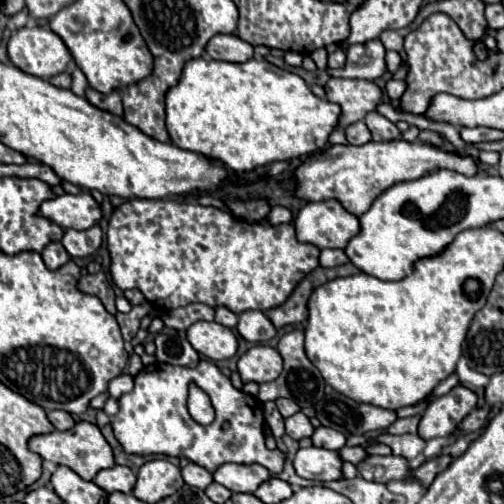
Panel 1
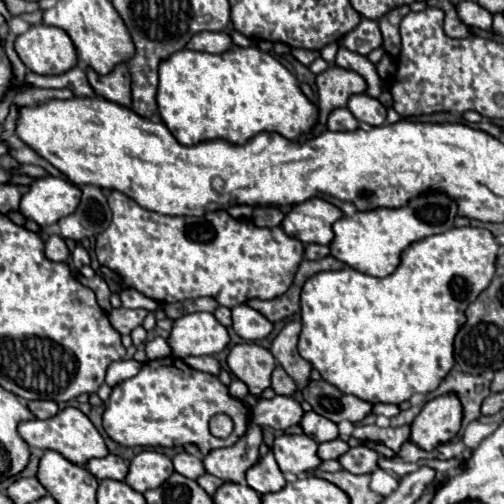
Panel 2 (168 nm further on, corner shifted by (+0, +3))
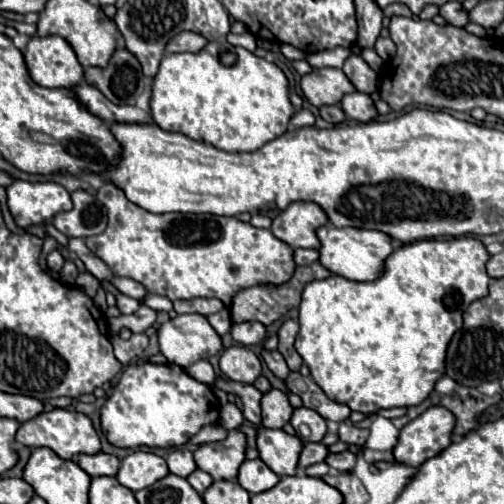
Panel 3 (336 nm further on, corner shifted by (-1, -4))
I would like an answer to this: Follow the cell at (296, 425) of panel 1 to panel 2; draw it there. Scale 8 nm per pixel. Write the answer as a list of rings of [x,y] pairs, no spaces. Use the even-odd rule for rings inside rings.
[[[274,396],[272,400],[260,400],[252,410],[252,422],[258,426],[272,426],[276,430],[286,430],[300,424],[304,416],[302,406],[290,396]]]

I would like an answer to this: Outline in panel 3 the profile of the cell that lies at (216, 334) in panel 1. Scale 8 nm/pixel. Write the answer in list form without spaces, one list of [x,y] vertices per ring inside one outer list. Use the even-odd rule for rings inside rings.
[[[197,313],[175,315],[159,327],[157,337],[167,361],[183,369],[221,351],[221,337],[209,321]]]

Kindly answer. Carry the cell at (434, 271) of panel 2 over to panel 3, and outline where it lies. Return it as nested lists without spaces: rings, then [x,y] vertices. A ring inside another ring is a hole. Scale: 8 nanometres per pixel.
[[[473,237],[423,239],[395,249],[385,259],[383,271],[375,281],[357,283],[339,275],[311,281],[299,305],[301,331],[297,333],[295,349],[309,367],[313,381],[329,399],[345,403],[351,411],[359,413],[419,405],[445,373],[445,351],[449,339],[461,329],[465,307],[473,299],[487,295],[487,261],[489,253],[485,245]]]

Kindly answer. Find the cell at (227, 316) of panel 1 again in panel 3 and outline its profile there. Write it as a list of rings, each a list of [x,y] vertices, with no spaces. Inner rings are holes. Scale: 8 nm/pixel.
[[[223,307],[221,311],[217,311],[217,313],[213,313],[213,315],[207,315],[207,321],[211,323],[211,327],[213,327],[219,335],[225,335],[225,333],[231,329],[227,307]]]

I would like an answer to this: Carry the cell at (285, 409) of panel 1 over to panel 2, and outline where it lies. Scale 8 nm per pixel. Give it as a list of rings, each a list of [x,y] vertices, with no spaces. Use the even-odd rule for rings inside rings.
[[[276,366],[276,372],[272,374],[272,390],[278,396],[292,396],[296,390],[296,386],[292,384],[292,378],[280,366]]]

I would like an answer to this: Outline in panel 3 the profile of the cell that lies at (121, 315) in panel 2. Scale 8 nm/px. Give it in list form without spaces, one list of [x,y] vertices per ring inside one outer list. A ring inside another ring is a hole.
[[[141,303],[141,307],[133,315],[121,315],[121,317],[115,317],[115,319],[109,319],[109,331],[113,335],[117,335],[121,327],[127,327],[133,333],[141,333],[147,327],[151,327],[153,323],[155,323],[155,311]]]

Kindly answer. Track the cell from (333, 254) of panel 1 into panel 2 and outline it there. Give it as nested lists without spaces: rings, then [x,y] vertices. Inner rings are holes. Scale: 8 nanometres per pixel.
[[[308,244],[306,250],[304,250],[304,256],[308,260],[322,260],[330,254],[330,248],[328,246],[322,246],[322,244]]]

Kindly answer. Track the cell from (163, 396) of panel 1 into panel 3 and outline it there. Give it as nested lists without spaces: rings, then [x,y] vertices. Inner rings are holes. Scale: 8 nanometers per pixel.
[[[129,365],[101,407],[101,429],[115,447],[181,447],[203,425],[219,421],[219,401],[211,387],[195,381],[177,365]]]

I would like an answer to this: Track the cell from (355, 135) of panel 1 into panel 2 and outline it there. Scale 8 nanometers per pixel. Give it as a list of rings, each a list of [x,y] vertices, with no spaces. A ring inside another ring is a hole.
[[[338,108],[328,118],[328,130],[332,130],[332,132],[352,132],[358,128],[360,128],[360,124],[348,108]]]

